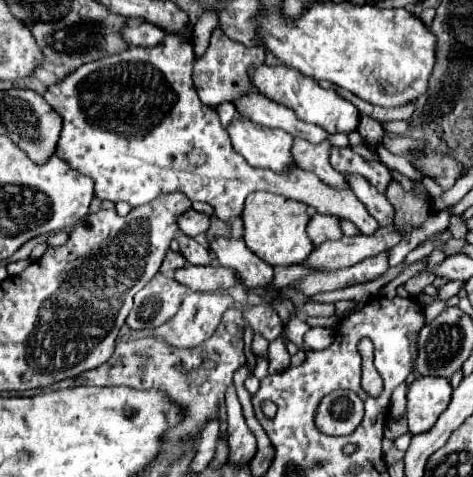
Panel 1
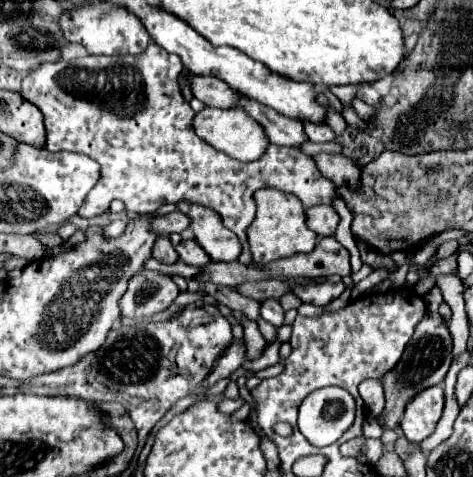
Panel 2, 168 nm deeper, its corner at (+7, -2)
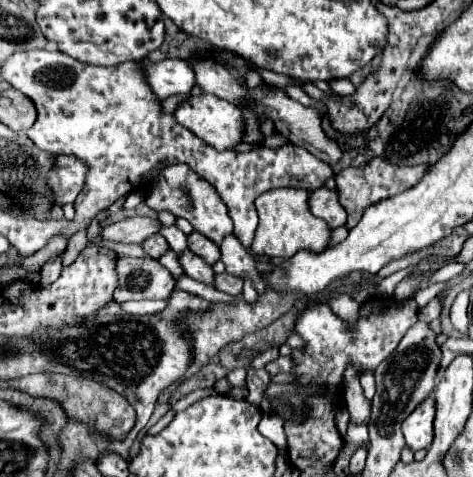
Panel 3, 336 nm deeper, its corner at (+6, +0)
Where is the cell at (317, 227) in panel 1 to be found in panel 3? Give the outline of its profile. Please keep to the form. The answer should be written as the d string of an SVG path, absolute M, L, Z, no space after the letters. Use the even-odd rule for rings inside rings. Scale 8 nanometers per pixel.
M323 187L323 189L317 189L315 193L311 193L309 209L311 209L311 213L315 217L325 219L331 229L337 229L337 227L345 225L347 213L341 207L341 203L337 201L337 193L335 191L329 191L329 189Z

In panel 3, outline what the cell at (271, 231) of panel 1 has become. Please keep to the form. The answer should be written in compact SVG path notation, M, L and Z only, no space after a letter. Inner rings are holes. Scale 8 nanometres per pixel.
M269 189L261 193L255 199L255 207L259 213L259 227L255 231L255 239L251 245L253 253L291 259L301 249L309 249L315 253L323 251L329 243L331 229L325 225L325 221L311 215L307 199L309 193L305 189Z

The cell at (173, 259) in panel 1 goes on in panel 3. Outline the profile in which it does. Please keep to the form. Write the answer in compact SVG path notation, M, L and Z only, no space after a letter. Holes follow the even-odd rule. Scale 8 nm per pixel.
M151 235L149 239L145 239L143 241L143 249L145 249L145 253L149 255L149 257L153 257L153 259L159 259L161 255L165 255L165 251L169 249L169 243L165 241L165 237L163 235Z

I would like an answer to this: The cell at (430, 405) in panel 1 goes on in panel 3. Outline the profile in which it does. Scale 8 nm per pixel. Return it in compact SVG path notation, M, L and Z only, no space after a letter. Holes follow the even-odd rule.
M427 397L421 405L417 405L417 409L403 421L401 429L407 441L407 447L411 451L419 451L419 449L427 449L433 441L433 413L435 413L435 405L433 405L433 397Z

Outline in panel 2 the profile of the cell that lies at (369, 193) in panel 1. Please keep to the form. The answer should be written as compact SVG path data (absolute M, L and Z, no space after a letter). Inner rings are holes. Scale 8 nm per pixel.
M316 153L314 161L320 173L332 179L332 183L348 183L350 187L356 187L356 175L360 175L360 169L344 153Z

